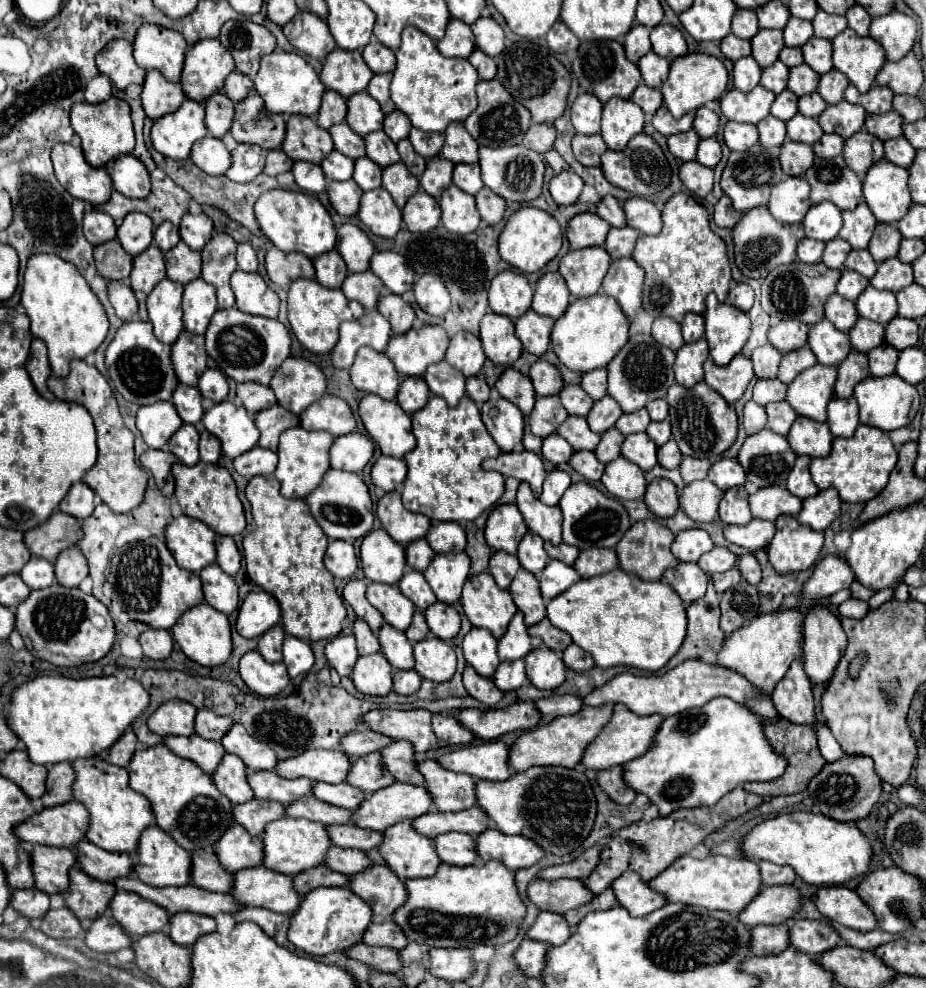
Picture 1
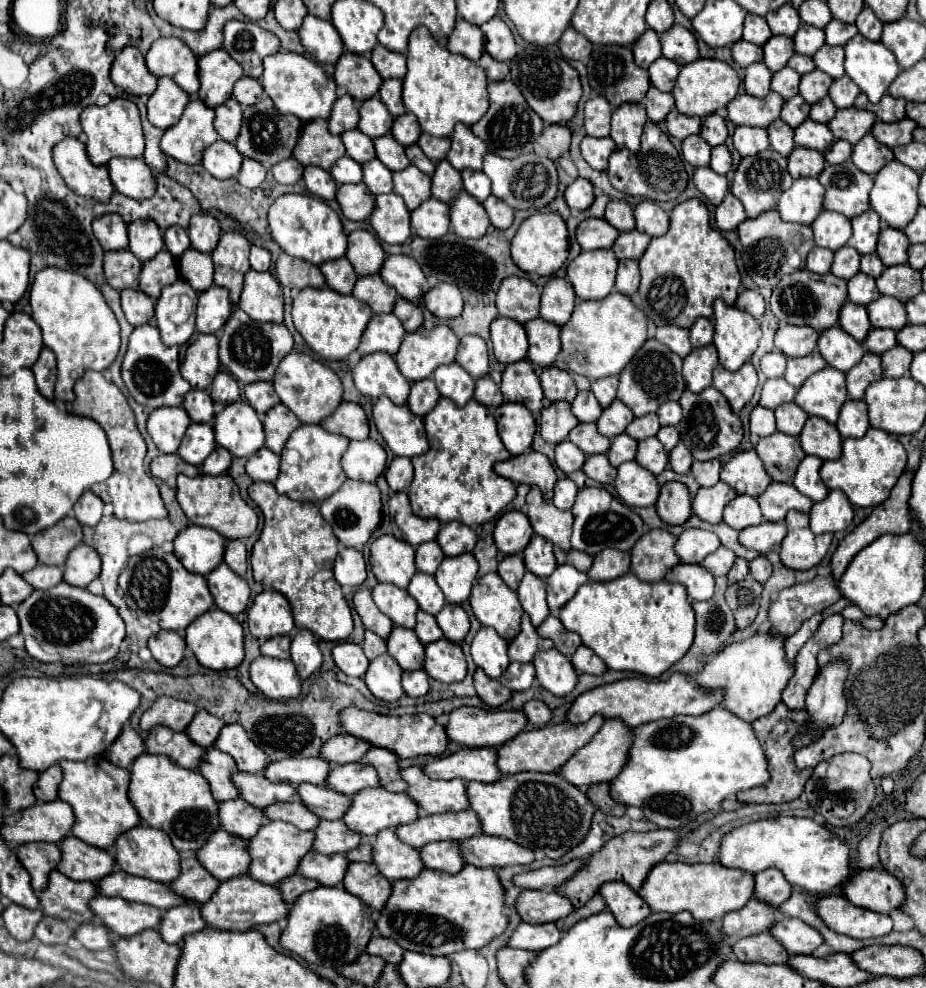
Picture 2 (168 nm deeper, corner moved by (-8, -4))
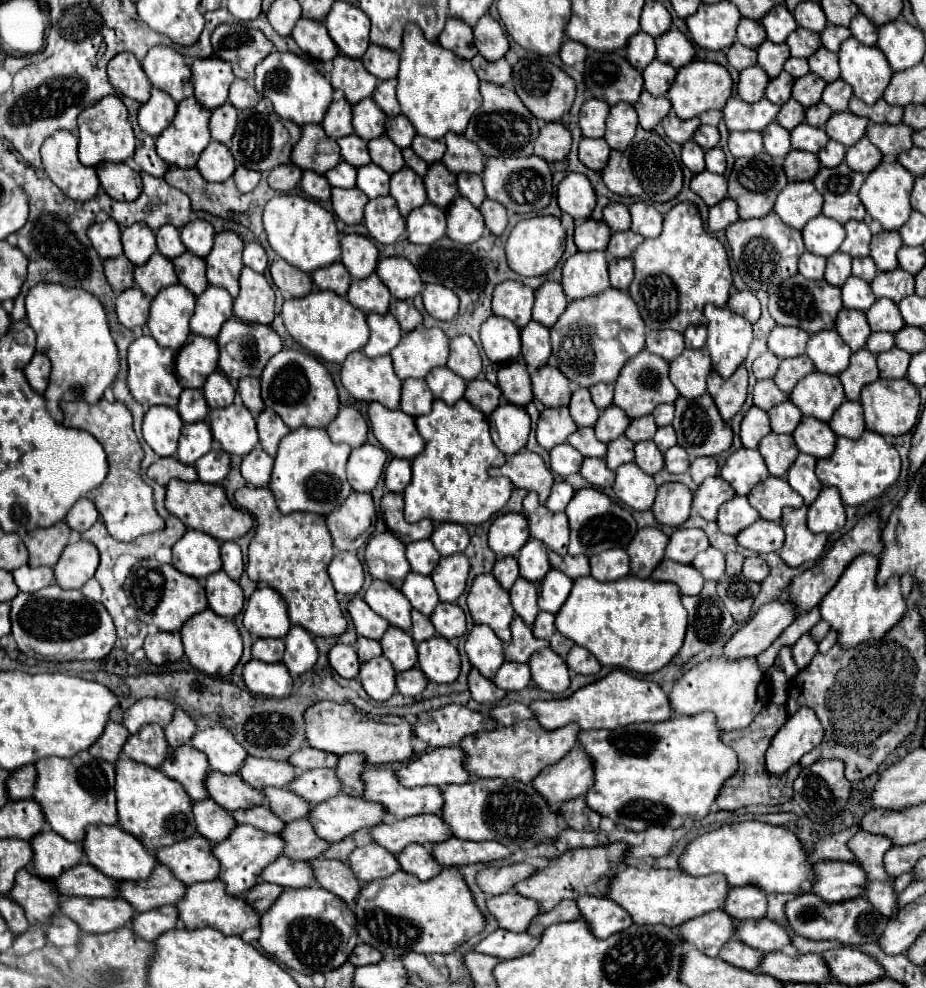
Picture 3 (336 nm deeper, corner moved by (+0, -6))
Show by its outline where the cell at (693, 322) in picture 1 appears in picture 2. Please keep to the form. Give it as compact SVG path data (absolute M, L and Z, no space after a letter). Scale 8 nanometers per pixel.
M696 319L696 323L690 329L692 347L704 347L712 343L712 337L714 337L714 323L710 319Z

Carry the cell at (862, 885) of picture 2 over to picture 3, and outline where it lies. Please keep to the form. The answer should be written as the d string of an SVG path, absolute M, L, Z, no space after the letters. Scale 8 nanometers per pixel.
M818 861L812 865L816 881L812 881L812 891L826 903L840 903L844 899L854 899L862 895L864 871L856 863L846 861Z

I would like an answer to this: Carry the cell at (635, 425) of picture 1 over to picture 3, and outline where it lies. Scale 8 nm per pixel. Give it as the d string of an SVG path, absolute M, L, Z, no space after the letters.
M644 415L644 417L638 417L630 423L628 431L624 433L628 439L632 439L634 443L640 443L640 441L646 441L646 439L652 439L656 433L656 423L654 423L654 417L652 415Z

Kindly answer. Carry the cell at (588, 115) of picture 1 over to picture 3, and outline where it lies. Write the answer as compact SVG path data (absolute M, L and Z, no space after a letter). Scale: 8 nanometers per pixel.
M588 99L580 109L580 129L584 137L604 137L610 105L600 99Z

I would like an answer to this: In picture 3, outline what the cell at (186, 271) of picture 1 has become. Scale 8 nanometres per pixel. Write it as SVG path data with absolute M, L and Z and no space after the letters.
M184 251L180 257L172 259L178 281L188 287L196 297L208 287L208 279L206 279L206 263L202 257Z

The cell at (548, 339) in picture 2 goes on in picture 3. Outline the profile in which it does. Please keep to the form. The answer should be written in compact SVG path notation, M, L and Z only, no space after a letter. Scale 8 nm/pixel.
M530 321L522 329L522 357L530 369L538 369L546 365L552 353L550 347L550 331L538 321Z

